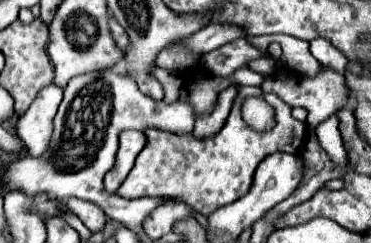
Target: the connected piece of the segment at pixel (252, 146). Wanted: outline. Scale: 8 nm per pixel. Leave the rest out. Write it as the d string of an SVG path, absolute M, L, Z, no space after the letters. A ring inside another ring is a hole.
M237 86L238 94L234 98L234 106L224 128L206 140L198 140L192 134L172 134L164 130L146 130L148 144L138 154L136 166L120 186L118 194L122 198L142 198L142 196L166 196L166 198L182 198L188 206L192 206L200 214L210 214L220 206L226 206L238 198L242 198L250 186L256 166L274 152L297 154L306 138L306 124L298 122L290 114L290 106L282 102L276 94L265 94L260 87ZM262 96L270 100L270 106L276 110L276 126L270 132L252 130L240 116L240 106L244 98Z

